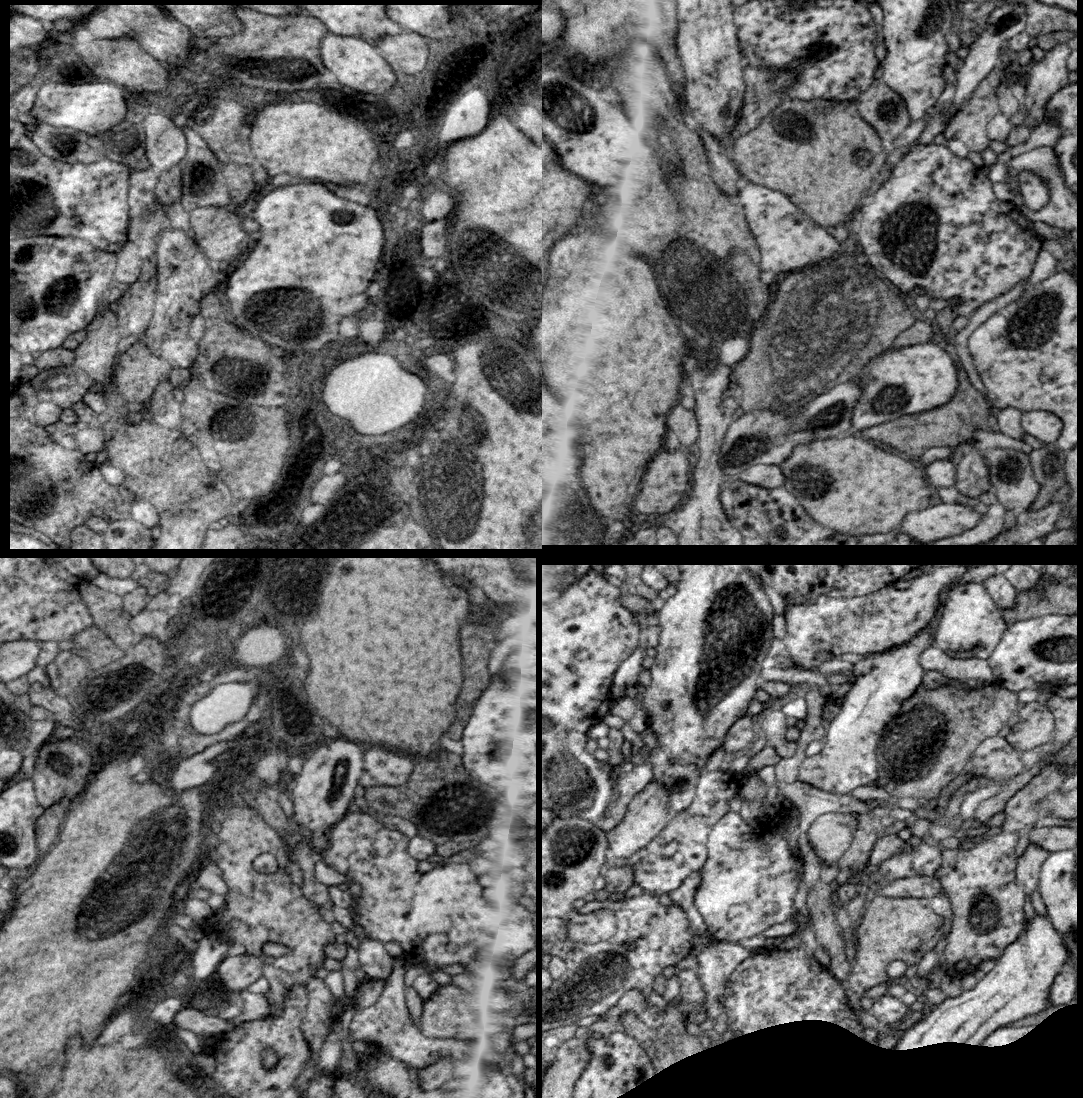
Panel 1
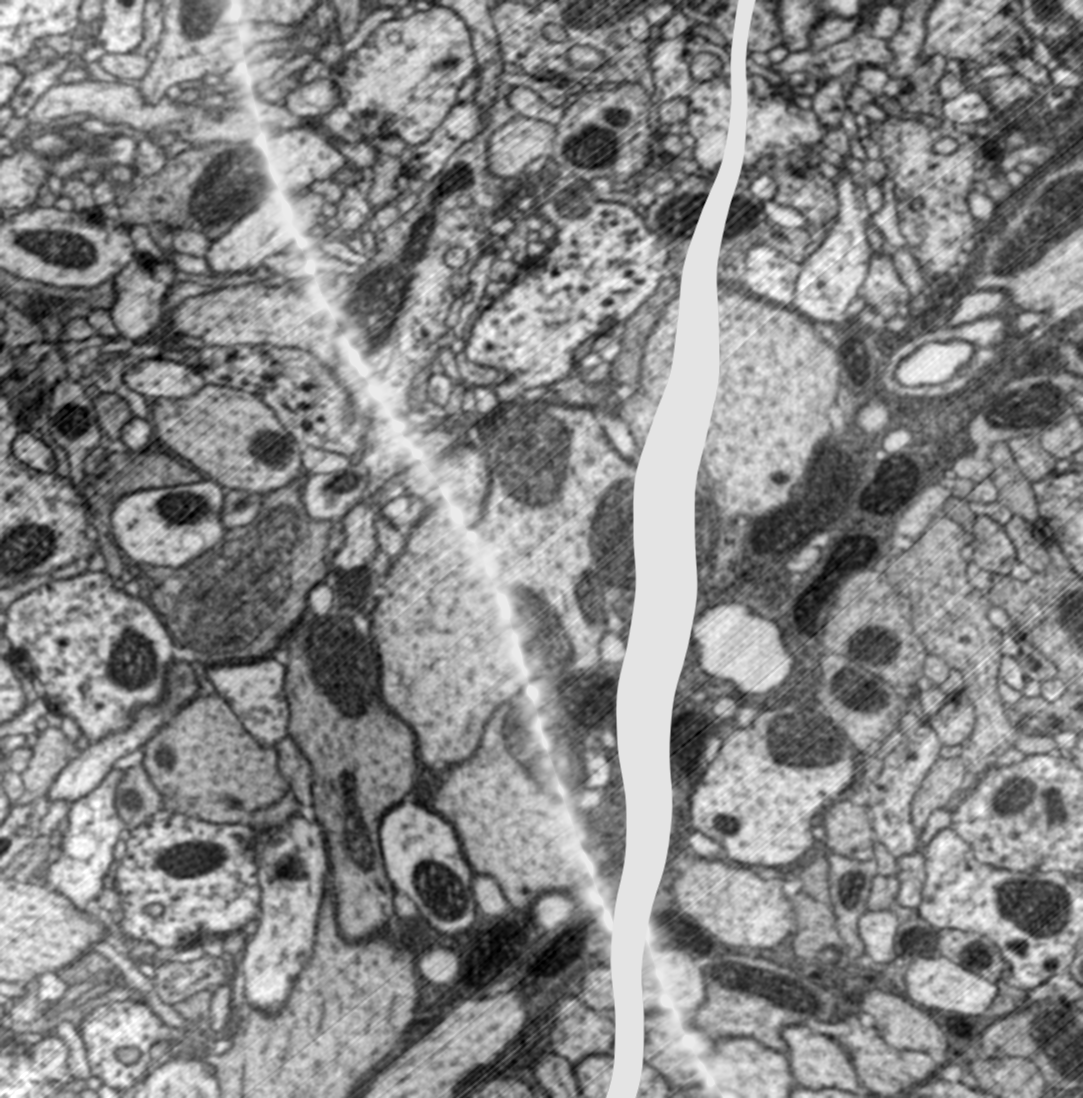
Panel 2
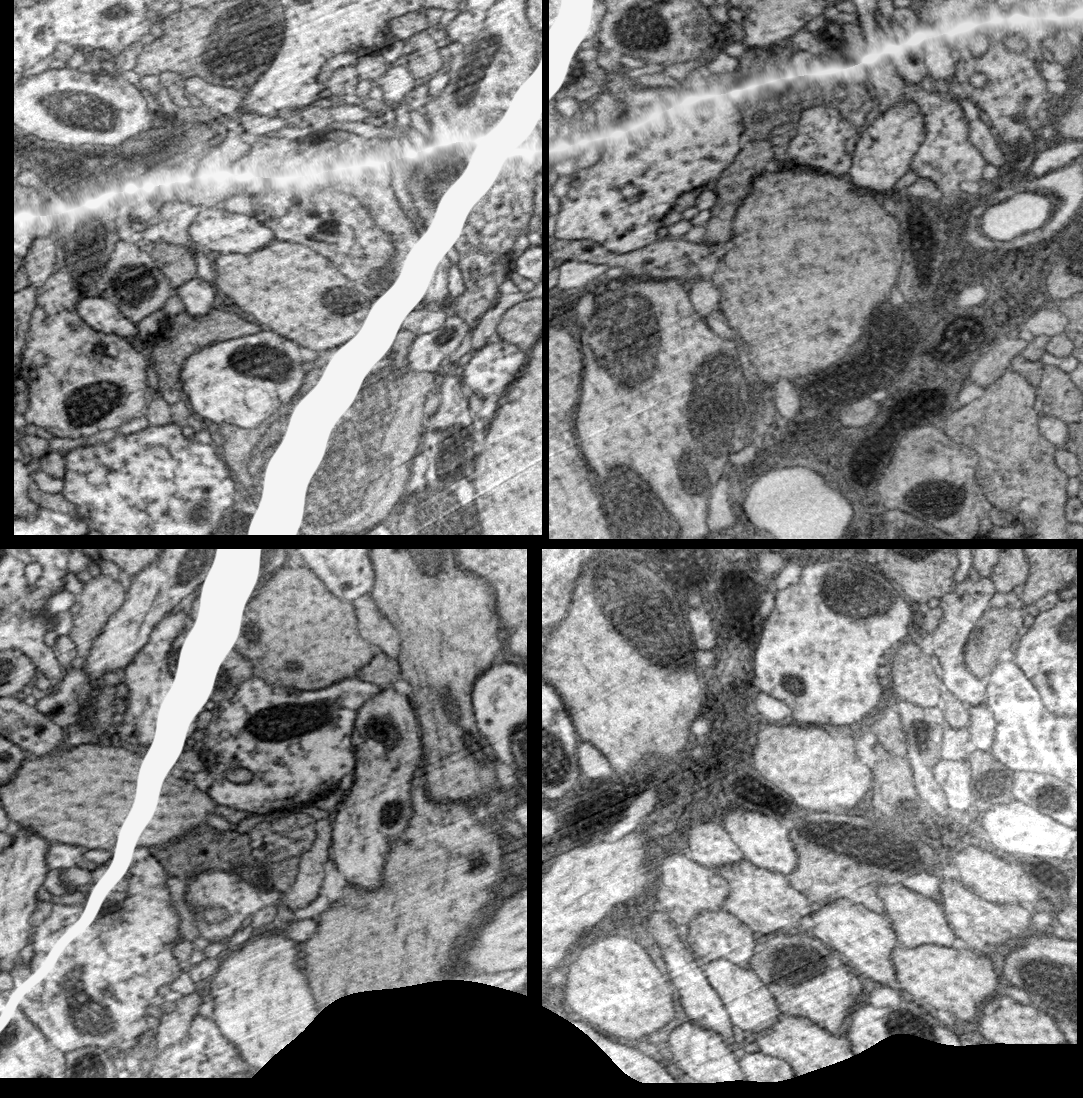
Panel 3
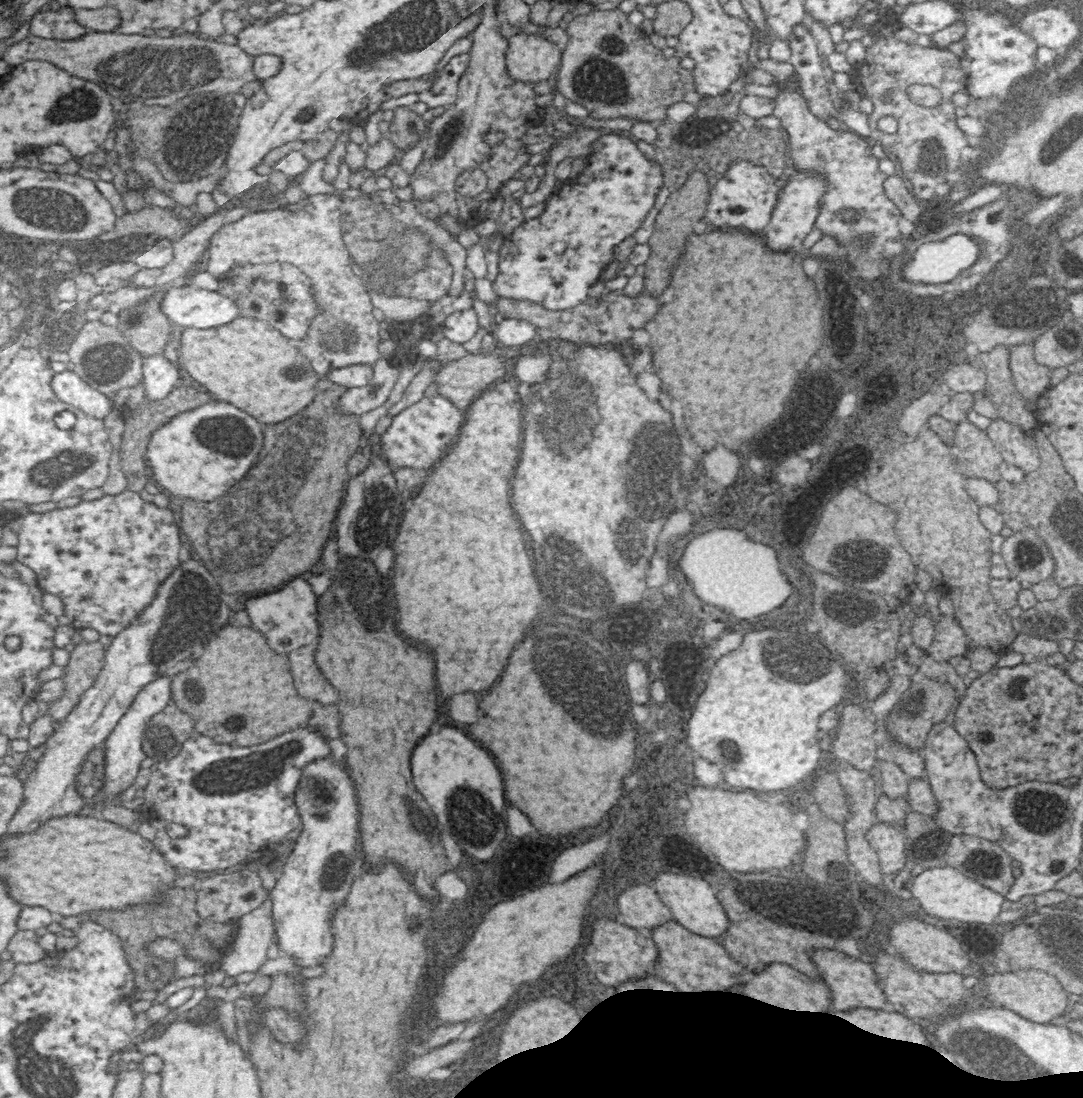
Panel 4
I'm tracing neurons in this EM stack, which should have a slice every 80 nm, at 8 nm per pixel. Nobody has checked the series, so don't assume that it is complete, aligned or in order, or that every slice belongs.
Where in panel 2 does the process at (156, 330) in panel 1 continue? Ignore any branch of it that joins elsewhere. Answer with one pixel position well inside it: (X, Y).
(903, 772)

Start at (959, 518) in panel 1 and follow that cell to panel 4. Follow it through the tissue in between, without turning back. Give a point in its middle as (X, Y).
(190, 308)

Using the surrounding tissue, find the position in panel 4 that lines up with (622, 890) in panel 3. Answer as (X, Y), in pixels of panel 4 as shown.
(546, 946)

